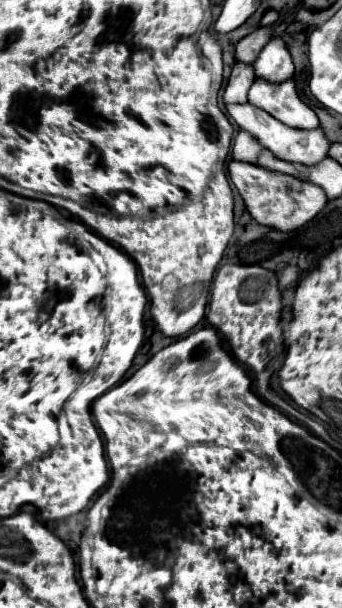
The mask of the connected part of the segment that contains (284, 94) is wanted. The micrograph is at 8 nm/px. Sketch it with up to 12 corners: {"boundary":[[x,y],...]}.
{"boundary":[[256,80],[248,102],[286,126],[312,130],[316,114],[284,84]]}

